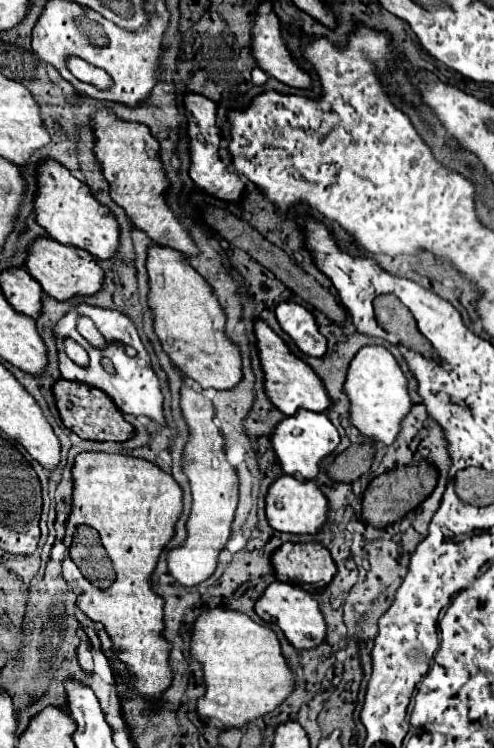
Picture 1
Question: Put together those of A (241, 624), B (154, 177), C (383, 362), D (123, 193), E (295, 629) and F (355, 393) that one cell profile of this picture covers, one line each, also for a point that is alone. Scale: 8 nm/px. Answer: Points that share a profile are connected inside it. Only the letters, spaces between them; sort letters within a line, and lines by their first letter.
A
B D
C F
E

